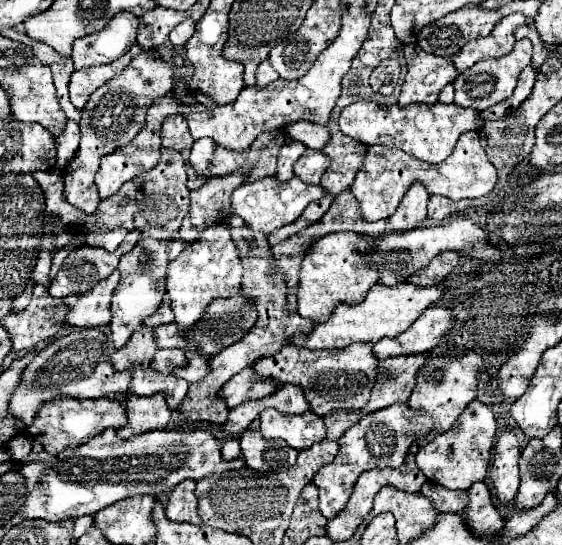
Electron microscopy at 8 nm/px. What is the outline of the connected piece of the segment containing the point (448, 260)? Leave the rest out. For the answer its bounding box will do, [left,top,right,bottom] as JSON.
[408,251,458,285]

